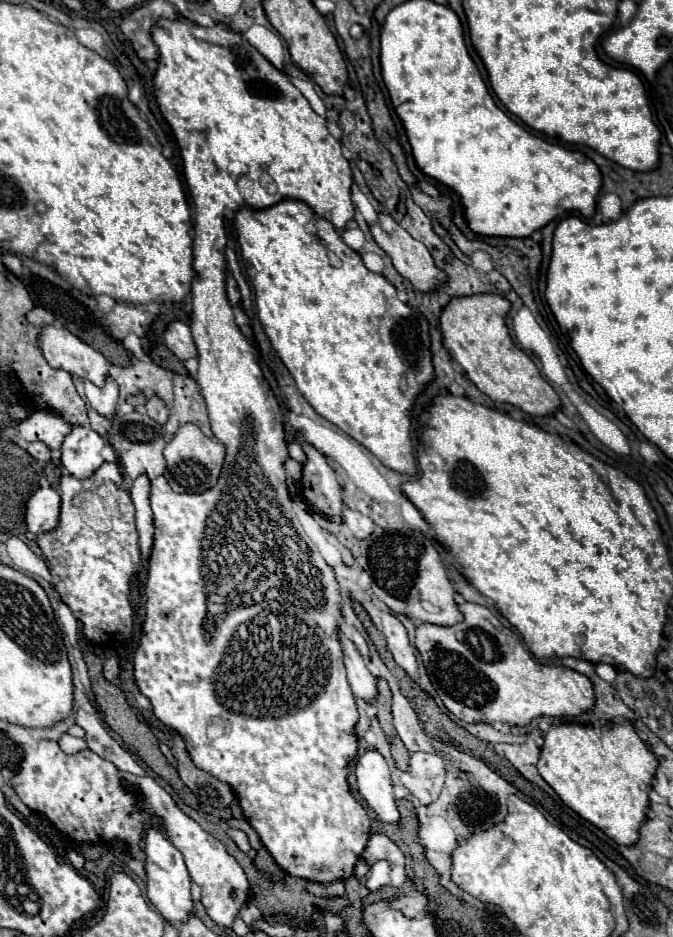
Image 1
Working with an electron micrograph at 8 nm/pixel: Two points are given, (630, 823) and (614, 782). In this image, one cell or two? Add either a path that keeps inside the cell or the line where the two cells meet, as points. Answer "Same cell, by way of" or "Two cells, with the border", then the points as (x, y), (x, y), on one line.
Same cell, by way of (622, 803)

